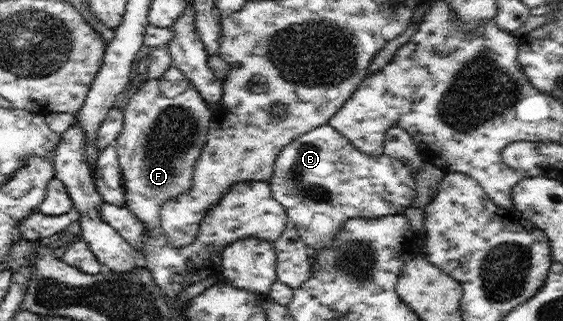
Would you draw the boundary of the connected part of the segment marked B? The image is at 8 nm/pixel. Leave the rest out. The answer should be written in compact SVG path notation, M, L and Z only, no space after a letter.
M329 124L315 128L308 134L290 142L277 156L274 174L267 182L271 194L287 213L288 220L294 222L297 234L305 246L311 250L310 264L317 262L317 256L344 230L345 222L351 218L379 218L401 215L406 208L415 204L416 176L411 175L408 165L385 154L369 157L357 150Z

